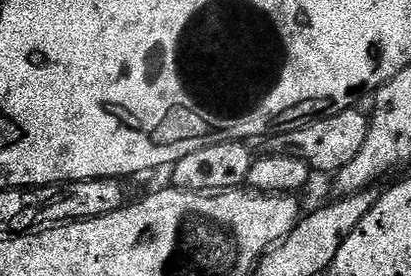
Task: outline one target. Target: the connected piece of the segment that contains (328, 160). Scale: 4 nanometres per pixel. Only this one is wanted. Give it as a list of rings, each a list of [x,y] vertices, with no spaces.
[[[358,107],[345,109],[333,113],[331,117],[320,117],[286,131],[290,133],[271,136],[269,152],[279,157],[295,157],[307,161],[315,174],[337,175],[344,167],[348,167],[348,163],[352,163],[352,159],[356,159],[356,155],[360,155],[360,147],[364,147],[364,139],[368,139],[370,119],[360,110]]]

